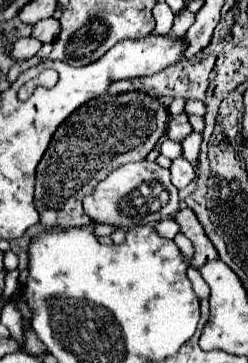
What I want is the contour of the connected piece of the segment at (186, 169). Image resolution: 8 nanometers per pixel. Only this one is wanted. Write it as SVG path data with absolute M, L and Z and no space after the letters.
M183 157L175 159L173 165L169 167L169 171L171 171L171 183L173 183L177 189L187 187L187 185L195 179L195 167L193 167L189 161L185 161Z

